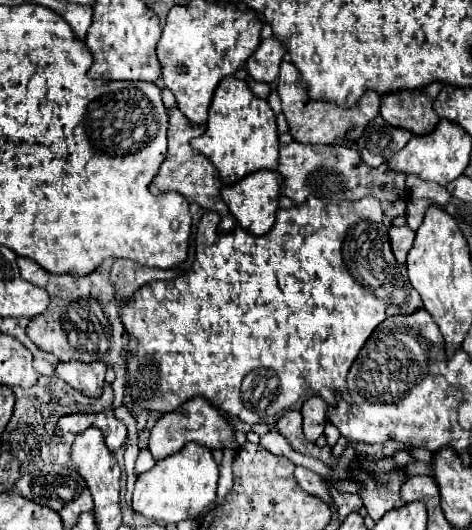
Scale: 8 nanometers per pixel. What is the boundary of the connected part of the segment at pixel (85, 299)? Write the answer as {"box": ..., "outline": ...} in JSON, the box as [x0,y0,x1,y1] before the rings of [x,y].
{"box":[19,257,127,407],"outline":[[[19,257],[19,269],[23,279],[27,279],[33,285],[43,287],[49,297],[51,297],[51,307],[33,317],[27,335],[29,339],[43,351],[53,353],[59,361],[103,361],[107,367],[115,371],[115,381],[113,381],[113,391],[115,391],[115,401],[113,407],[121,405],[125,397],[125,349],[127,349],[127,337],[125,329],[121,329],[121,319],[119,319],[119,309],[115,303],[115,285],[111,283],[111,267],[115,259],[107,259],[99,269],[95,269],[91,275],[85,277],[73,277],[73,275],[53,275],[47,273],[43,267],[35,265],[29,257]]]}

